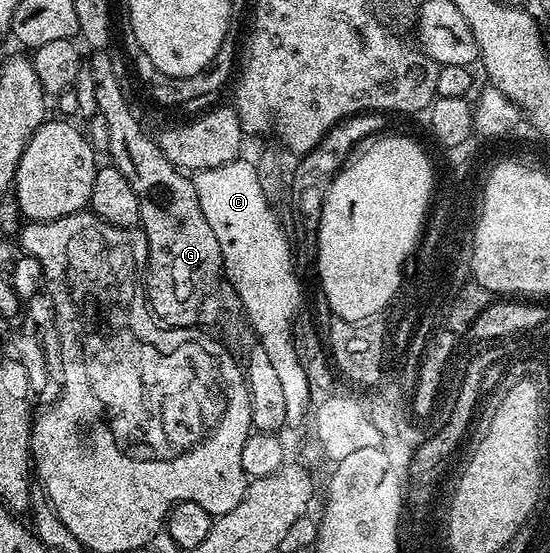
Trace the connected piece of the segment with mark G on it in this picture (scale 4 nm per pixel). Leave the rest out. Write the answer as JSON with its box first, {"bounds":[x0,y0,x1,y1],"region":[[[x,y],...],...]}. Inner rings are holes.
{"bounds":[92,51,243,329],"region":[[[105,51],[92,54],[95,96],[99,113],[108,122],[108,160],[123,171],[139,199],[139,228],[147,239],[149,252],[143,272],[143,289],[149,292],[148,308],[160,324],[170,329],[209,327],[205,325],[237,329],[241,321],[243,325],[241,300],[227,273],[225,277],[227,258],[219,251],[219,239],[215,239],[215,231],[211,231],[211,223],[207,223],[207,215],[199,207],[193,177],[172,165],[156,140],[145,134],[140,119],[129,110],[129,101],[107,54]]]}

